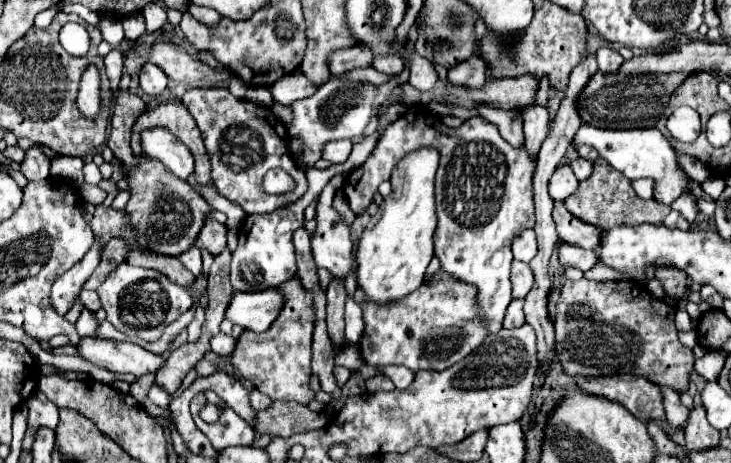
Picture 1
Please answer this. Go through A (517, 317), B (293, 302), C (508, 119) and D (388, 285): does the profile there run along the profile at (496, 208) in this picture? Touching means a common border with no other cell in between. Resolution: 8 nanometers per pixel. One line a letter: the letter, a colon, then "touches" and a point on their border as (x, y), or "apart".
A: touches (505, 311)
B: apart
C: touches (500, 132)
D: touches (434, 185)

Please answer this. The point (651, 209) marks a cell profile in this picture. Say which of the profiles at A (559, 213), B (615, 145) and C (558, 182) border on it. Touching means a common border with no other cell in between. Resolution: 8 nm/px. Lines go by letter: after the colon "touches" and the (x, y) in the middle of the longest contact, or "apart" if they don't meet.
A: touches (580, 218)
B: touches (615, 168)
C: touches (572, 192)

